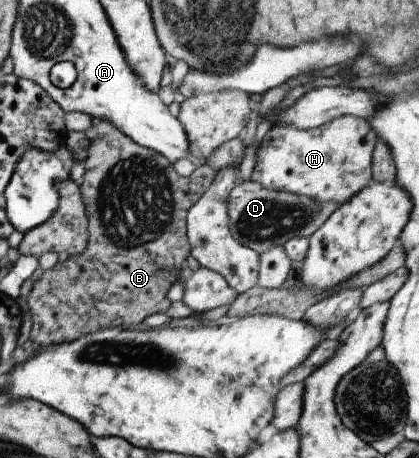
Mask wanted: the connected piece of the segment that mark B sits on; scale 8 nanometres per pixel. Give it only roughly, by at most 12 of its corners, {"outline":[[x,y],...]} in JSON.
{"outline":[[90,117],[89,240],[26,301],[41,351],[172,305],[216,177]]}

